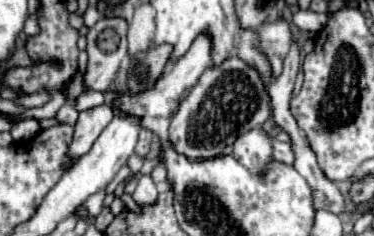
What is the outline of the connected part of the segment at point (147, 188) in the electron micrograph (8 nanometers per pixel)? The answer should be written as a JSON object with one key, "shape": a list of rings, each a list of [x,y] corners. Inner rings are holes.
{"shape":[[[141,176],[133,192],[133,200],[139,204],[153,204],[157,200],[157,186],[151,176]]]}

